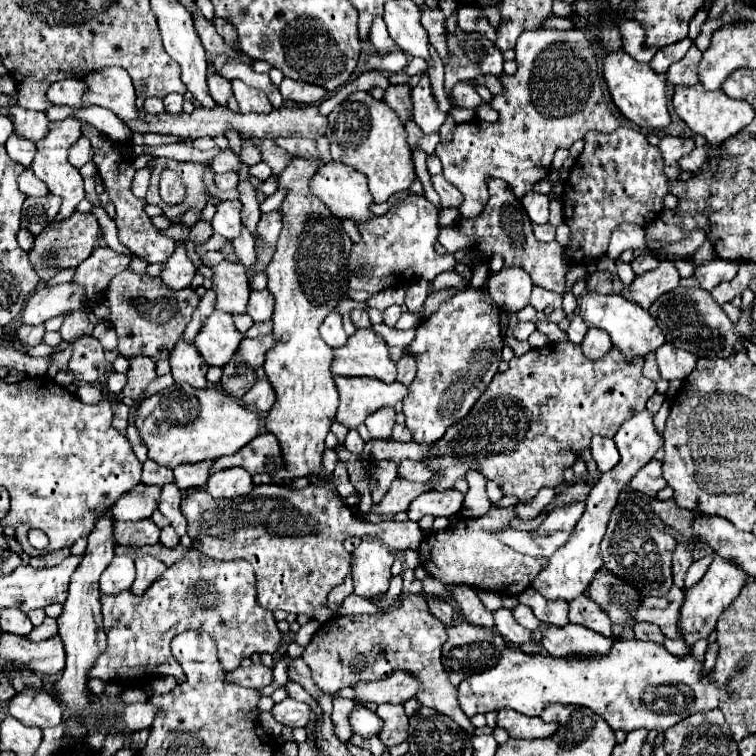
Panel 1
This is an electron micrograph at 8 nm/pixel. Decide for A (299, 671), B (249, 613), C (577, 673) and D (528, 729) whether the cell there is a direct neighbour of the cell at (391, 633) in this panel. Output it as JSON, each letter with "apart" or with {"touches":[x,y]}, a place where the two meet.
{"A":{"touches":[310,674]},"B":"apart","C":{"touches":[460,705]},"D":"apart"}

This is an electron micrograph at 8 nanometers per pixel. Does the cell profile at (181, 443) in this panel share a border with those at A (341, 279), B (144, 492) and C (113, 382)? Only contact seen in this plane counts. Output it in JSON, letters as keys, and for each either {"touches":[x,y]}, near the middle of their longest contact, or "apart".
{"A":{"touches":[263,423]},"B":"apart","C":"apart"}

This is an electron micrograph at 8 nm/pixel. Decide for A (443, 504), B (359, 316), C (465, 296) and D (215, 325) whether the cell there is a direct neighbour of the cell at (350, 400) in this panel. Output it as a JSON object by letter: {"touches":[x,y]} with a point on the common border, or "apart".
{"A":"apart","B":"apart","C":{"touches":[407,394]},"D":"apart"}

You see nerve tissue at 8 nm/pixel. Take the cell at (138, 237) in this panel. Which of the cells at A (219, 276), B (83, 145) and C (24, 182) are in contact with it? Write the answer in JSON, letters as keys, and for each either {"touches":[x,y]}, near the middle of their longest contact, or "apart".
{"A":"apart","B":{"touches":[90,144]},"C":"apart"}

